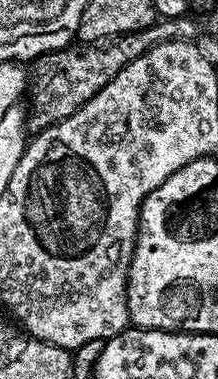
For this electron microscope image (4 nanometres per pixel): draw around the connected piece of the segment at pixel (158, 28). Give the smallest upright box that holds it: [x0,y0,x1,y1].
[27,17,193,133]

